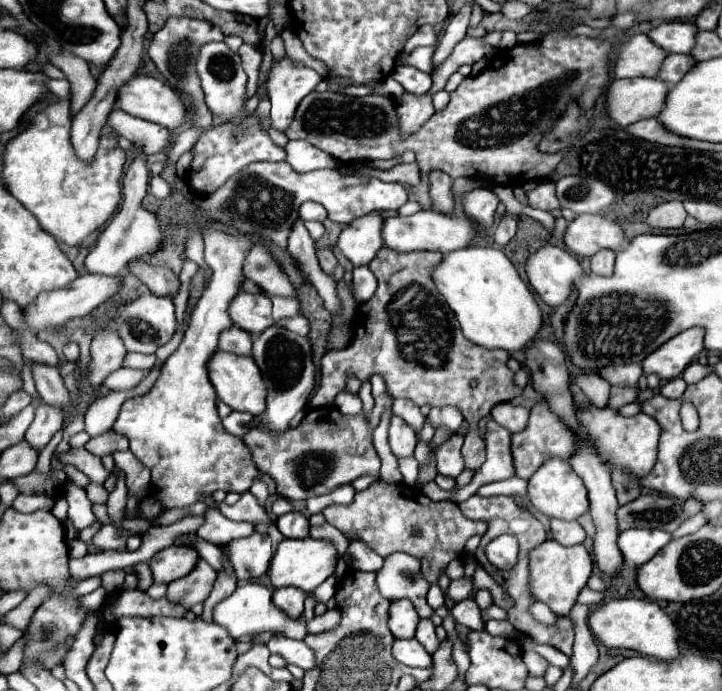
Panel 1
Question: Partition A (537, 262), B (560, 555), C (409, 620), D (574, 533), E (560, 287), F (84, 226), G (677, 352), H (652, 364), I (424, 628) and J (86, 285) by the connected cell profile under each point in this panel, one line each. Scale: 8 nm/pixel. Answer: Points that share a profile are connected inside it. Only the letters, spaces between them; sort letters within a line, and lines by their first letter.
A E
B
C
D
F
G H
I
J

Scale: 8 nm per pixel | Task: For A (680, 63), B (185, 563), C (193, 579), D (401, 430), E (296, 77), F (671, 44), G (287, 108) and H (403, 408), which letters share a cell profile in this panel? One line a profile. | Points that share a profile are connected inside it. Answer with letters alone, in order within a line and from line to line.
A
B
C
D
E G
F
H

